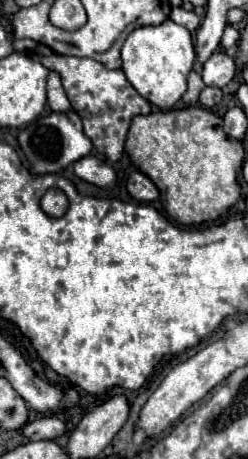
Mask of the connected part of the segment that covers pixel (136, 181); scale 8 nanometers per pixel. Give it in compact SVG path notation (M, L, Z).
M139 170L131 172L129 174L129 180L127 180L127 190L129 194L139 200L139 202L153 202L159 198L159 190L157 186Z

